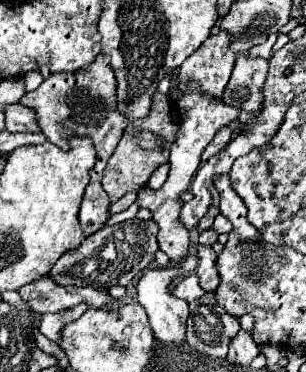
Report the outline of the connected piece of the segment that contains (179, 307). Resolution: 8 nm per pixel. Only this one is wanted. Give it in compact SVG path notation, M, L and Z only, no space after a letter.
M187 256L175 266L155 268L155 270L151 270L151 272L147 272L139 278L139 282L137 282L137 302L145 308L147 318L149 318L149 326L151 326L155 338L159 338L163 342L183 342L185 340L185 320L189 316L187 302L173 296L171 284L173 284L175 278L183 278L183 276L193 274L195 268L197 268L197 256Z

